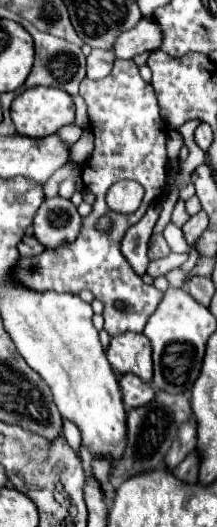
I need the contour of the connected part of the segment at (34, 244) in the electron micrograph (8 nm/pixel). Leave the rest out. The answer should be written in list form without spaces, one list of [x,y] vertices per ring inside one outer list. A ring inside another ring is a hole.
[[[25,236],[21,242],[19,242],[19,254],[21,256],[37,256],[45,250],[45,246],[35,238],[35,236]]]

